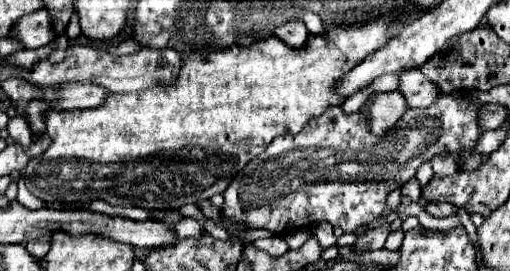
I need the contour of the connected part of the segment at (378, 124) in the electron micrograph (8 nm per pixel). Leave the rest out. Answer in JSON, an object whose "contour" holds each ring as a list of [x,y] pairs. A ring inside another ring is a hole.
{"contour":[[[398,91],[378,93],[366,103],[368,127],[374,135],[384,135],[408,109],[406,99]]]}

